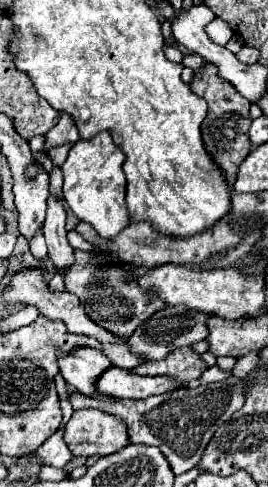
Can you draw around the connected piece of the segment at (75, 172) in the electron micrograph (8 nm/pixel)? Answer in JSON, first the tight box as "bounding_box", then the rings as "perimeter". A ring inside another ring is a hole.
{"bounding_box":[63,132,131,238],"perimeter":[[[99,132],[91,140],[79,140],[71,146],[69,158],[63,164],[63,198],[73,214],[91,224],[101,238],[115,238],[125,226],[131,224],[131,216],[125,202],[125,154],[113,144],[109,132]]]}

